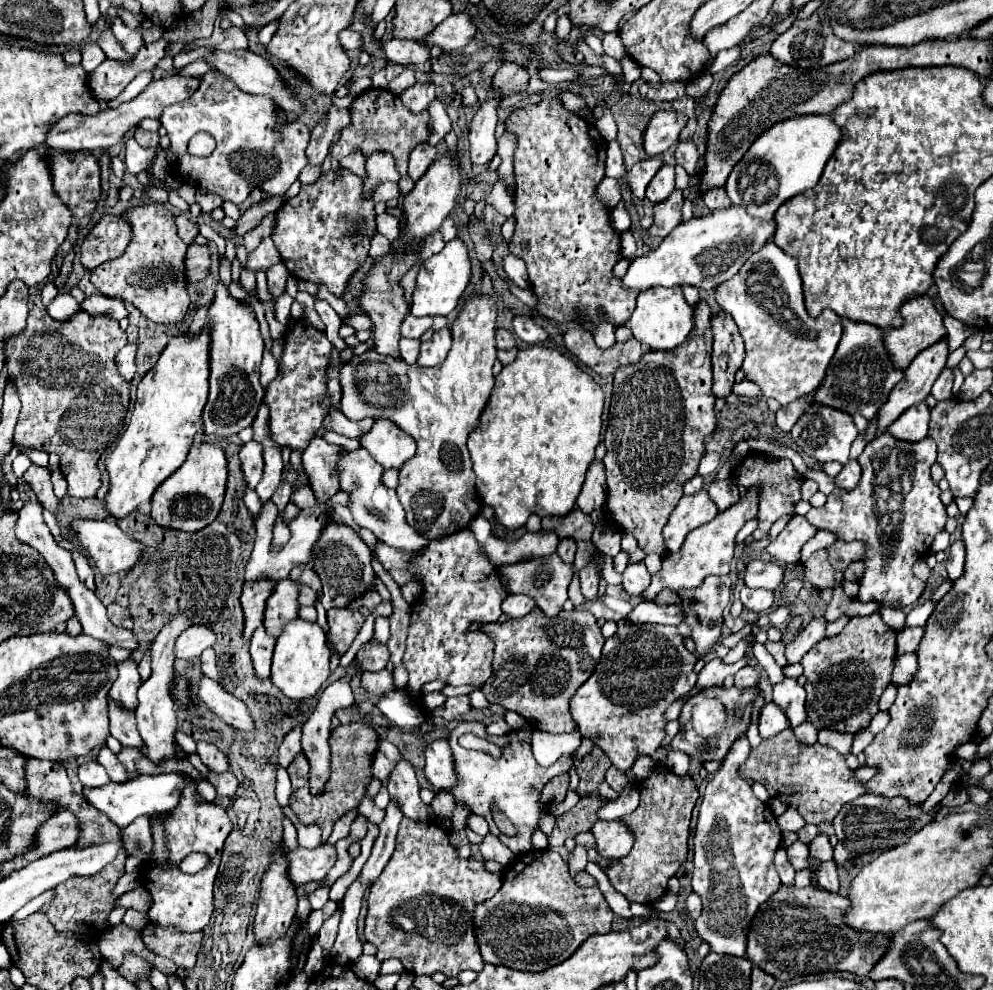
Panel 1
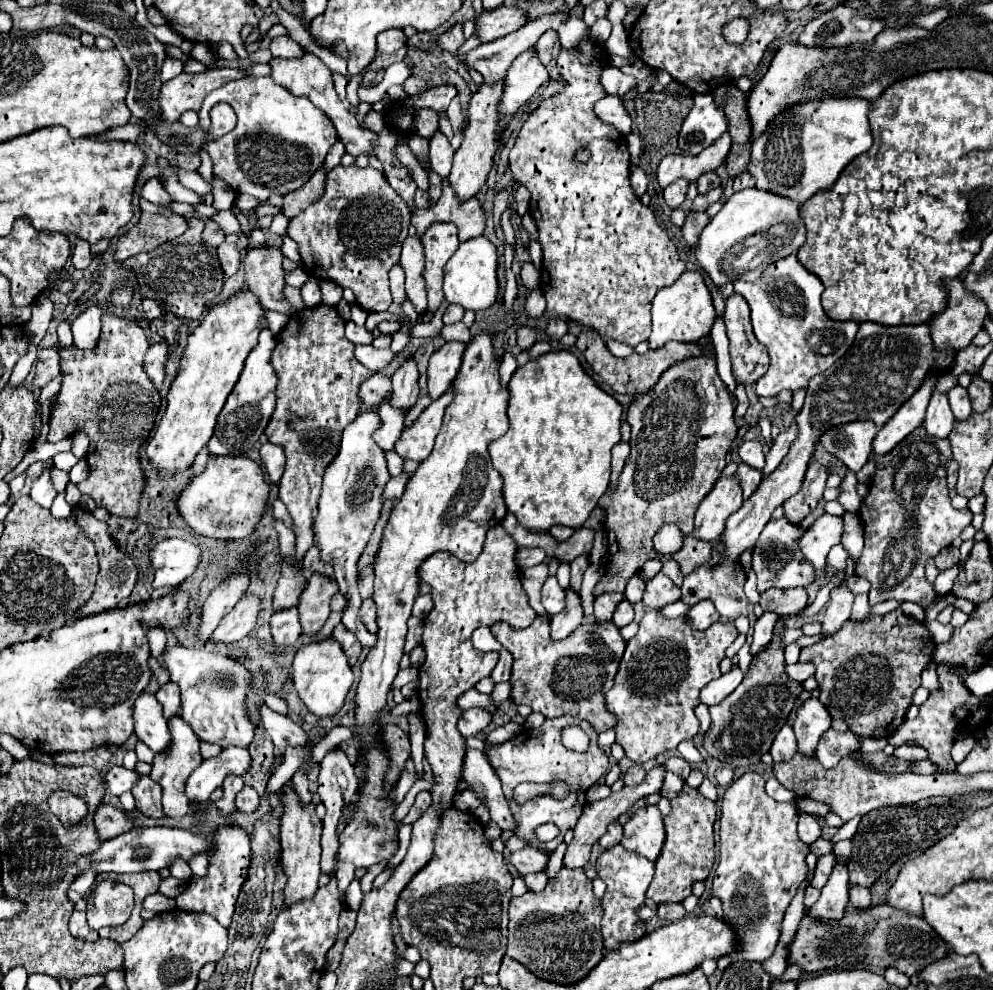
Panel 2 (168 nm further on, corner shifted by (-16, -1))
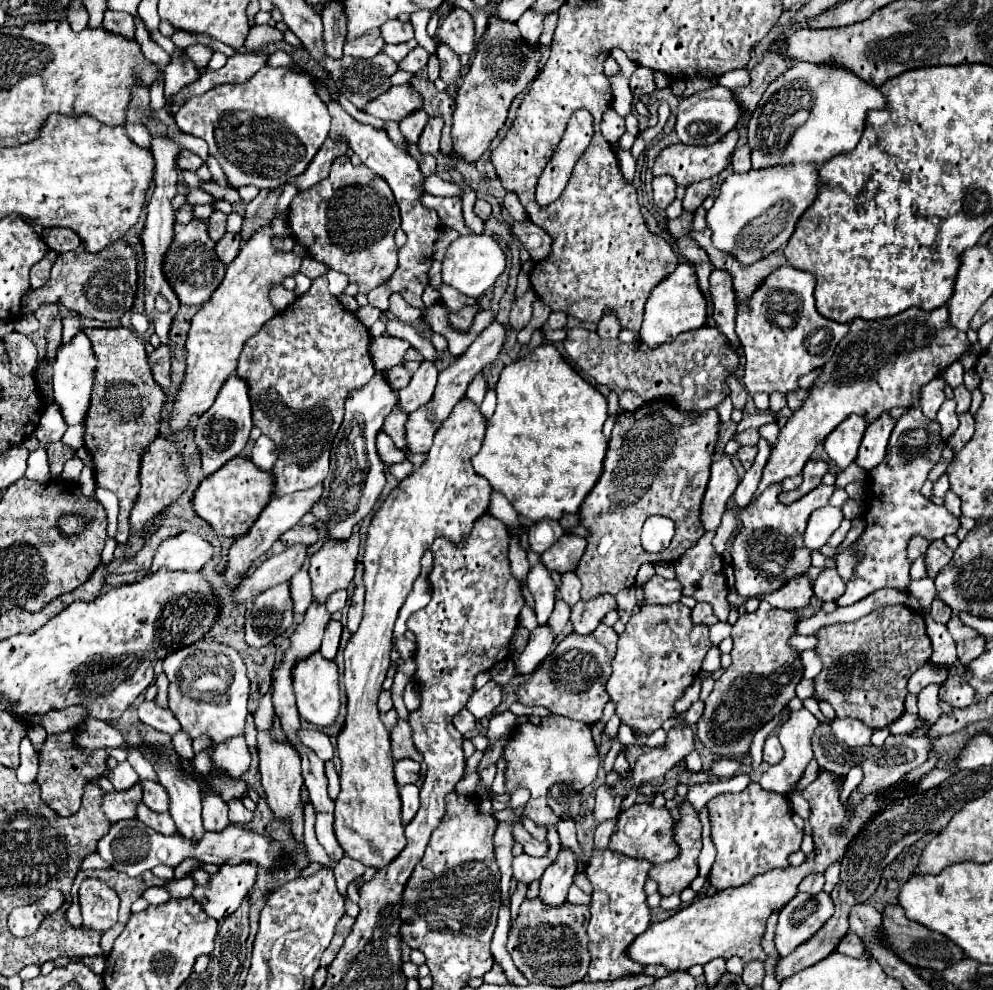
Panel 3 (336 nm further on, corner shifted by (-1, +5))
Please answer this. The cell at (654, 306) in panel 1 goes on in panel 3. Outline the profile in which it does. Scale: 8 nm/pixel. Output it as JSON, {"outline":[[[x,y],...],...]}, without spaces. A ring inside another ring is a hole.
{"outline":[[[689,262],[677,266],[673,274],[669,274],[657,288],[653,288],[647,304],[645,304],[645,318],[643,328],[639,332],[641,340],[649,348],[657,348],[665,342],[673,342],[681,332],[697,330],[707,324],[707,298],[697,284],[695,268]]]}

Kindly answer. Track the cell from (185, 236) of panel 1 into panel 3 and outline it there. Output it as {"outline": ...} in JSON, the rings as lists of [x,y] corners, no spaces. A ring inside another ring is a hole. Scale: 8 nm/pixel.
{"outline":[[[213,212],[213,216],[209,218],[209,236],[217,242],[223,238],[225,234],[225,226],[227,226],[227,214],[223,212]]]}

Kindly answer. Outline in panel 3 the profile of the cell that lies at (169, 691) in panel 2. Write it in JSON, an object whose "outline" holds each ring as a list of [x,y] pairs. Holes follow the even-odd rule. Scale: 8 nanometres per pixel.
{"outline":[[[143,702],[139,704],[139,720],[155,730],[167,732],[169,736],[175,736],[181,730],[181,724],[169,710],[161,710],[155,706],[155,702]]]}

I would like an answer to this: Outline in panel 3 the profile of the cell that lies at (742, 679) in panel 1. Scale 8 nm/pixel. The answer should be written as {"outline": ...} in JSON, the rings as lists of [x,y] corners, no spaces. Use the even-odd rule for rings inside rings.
{"outline":[[[815,650],[801,652],[801,664],[805,664],[805,678],[817,678],[823,668],[823,662]]]}

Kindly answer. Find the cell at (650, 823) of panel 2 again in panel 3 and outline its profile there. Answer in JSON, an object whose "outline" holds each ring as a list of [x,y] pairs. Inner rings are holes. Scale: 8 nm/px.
{"outline":[[[635,804],[625,812],[621,812],[615,832],[611,834],[609,850],[633,858],[645,858],[651,864],[669,862],[679,856],[679,844],[675,840],[673,830],[675,830],[675,820],[667,808],[653,808],[651,804]]]}

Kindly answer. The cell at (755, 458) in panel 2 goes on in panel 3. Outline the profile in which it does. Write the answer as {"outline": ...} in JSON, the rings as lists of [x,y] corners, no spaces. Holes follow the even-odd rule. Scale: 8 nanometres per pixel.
{"outline":[[[749,428],[741,434],[735,434],[735,440],[741,442],[741,446],[747,446],[747,444],[757,444],[759,442],[759,428]]]}

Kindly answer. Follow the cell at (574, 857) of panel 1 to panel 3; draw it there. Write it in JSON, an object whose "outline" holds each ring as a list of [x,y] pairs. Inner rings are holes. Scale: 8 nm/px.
{"outline":[[[603,784],[595,792],[595,818],[599,822],[605,822],[605,820],[615,818],[619,814],[619,810],[621,810],[623,798],[619,794],[617,796],[611,794],[609,788],[611,788],[609,784]]]}

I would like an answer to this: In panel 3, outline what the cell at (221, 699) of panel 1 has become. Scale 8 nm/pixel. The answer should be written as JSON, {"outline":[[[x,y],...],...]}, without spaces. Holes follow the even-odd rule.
{"outline":[[[301,730],[301,740],[307,748],[311,748],[321,760],[333,760],[335,750],[327,734],[319,730]]]}

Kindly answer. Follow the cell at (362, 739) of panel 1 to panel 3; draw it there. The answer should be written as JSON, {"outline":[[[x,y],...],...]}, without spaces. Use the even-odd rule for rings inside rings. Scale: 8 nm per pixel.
{"outline":[[[399,720],[397,726],[391,732],[391,746],[393,746],[393,760],[411,758],[417,762],[423,762],[423,756],[413,744],[413,730],[409,720]]]}

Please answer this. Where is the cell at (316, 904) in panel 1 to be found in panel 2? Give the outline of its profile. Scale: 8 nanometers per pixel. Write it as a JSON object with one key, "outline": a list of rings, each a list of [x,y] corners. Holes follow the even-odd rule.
{"outline":[[[340,864],[336,870],[336,880],[338,880],[340,892],[344,892],[348,888],[348,884],[354,880],[354,866],[352,864]]]}

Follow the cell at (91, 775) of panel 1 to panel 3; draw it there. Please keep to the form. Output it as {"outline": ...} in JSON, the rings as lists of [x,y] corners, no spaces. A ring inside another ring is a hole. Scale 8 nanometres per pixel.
{"outline":[[[121,762],[107,772],[107,780],[113,784],[115,790],[127,790],[139,782],[139,776],[129,762]]]}

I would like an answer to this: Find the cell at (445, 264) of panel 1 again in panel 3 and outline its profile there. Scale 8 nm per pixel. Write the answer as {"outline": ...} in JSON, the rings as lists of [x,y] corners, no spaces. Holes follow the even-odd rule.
{"outline":[[[473,234],[473,236],[459,236],[445,252],[443,258],[443,282],[457,288],[465,296],[479,298],[493,286],[493,282],[503,274],[507,266],[505,252],[497,244],[497,240],[489,234]]]}

